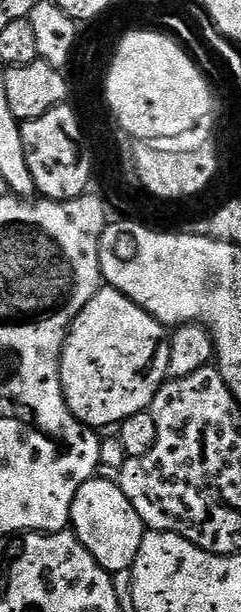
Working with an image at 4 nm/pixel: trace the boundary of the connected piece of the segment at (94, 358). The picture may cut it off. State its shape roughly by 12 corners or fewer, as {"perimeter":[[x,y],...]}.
{"perimeter":[[118,287],[80,310],[62,389],[87,428],[147,411],[167,325]]}

